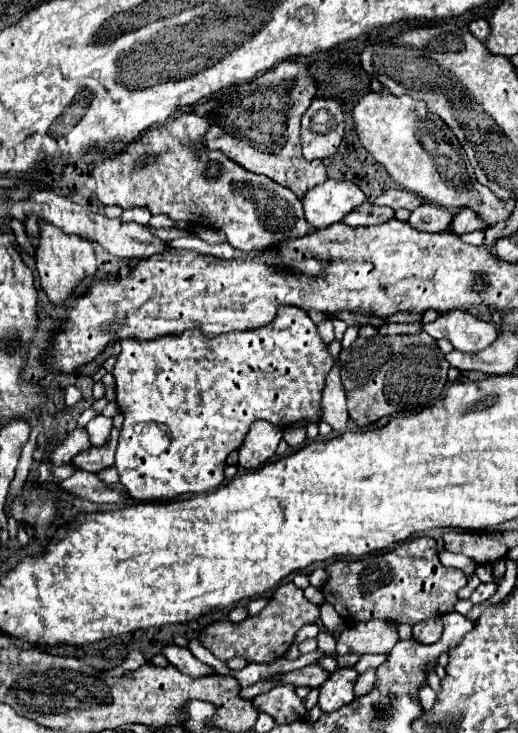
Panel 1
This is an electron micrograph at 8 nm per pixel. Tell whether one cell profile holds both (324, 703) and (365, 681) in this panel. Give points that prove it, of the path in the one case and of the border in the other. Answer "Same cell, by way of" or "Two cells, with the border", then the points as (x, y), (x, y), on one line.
Two cells, with the border (355, 697), (354, 686), (359, 674)

